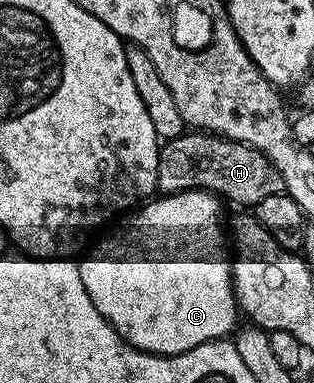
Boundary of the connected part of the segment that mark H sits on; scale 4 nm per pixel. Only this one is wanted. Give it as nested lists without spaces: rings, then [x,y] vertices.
[[[185,131],[159,146],[157,159],[158,192],[166,195],[204,189],[218,195],[224,202],[253,207],[268,195],[284,192],[281,175],[261,151],[240,141],[231,141],[206,131]]]

